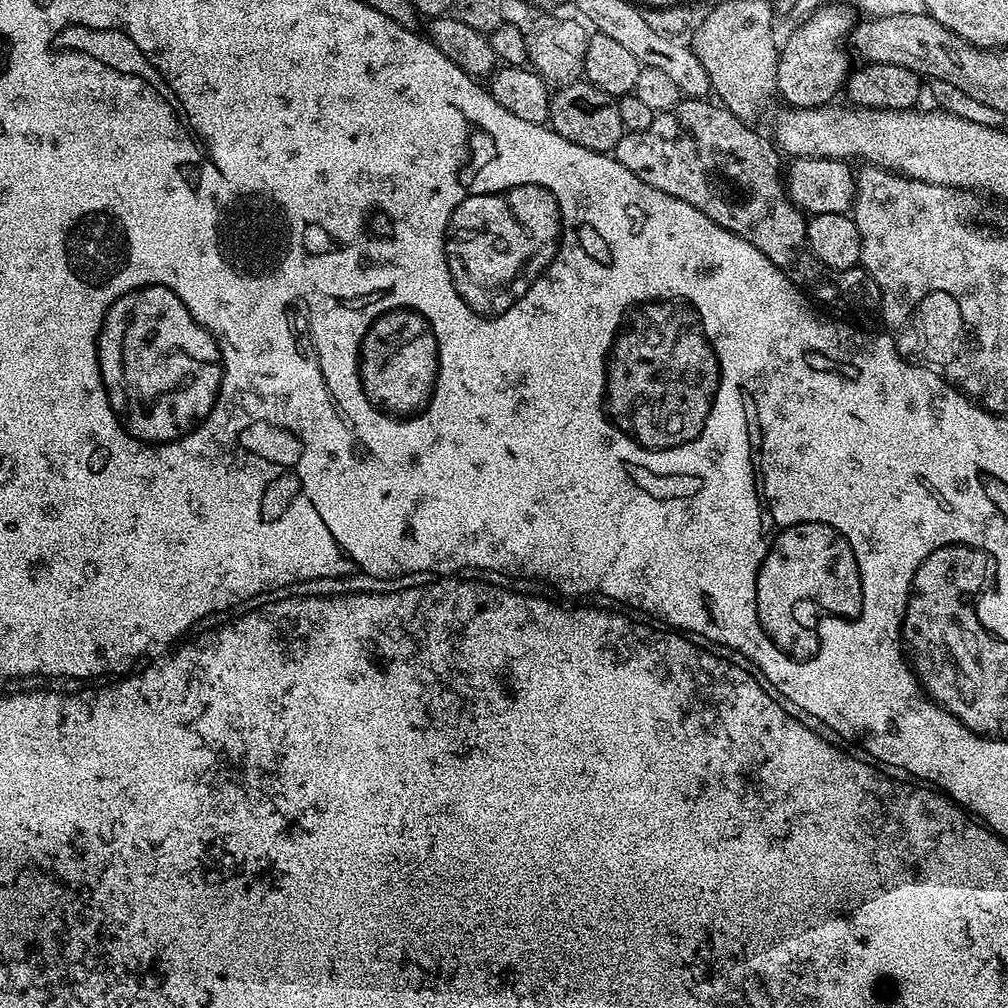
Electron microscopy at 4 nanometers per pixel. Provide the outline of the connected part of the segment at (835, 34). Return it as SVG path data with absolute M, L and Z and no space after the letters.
M827 2L815 12L805 15L804 20L792 33L788 36L788 41L783 41L782 47L779 49L780 61L776 67L776 90L779 99L784 99L785 105L791 106L796 110L816 110L827 100L832 100L836 95L841 95L842 85L847 81L850 75L850 67L848 68L848 56L844 53L846 50L846 41L849 39L850 33L854 27L853 9L844 2L833 4Z

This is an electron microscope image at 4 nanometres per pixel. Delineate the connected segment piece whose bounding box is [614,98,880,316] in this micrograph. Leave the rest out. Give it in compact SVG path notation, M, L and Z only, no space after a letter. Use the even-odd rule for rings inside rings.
M704 98L681 99L680 103L675 104L668 112L656 113L654 122L646 126L646 130L625 132L614 153L616 160L622 162L622 166L626 166L630 174L638 174L638 178L642 178L646 186L654 186L702 210L706 218L710 218L726 230L738 233L746 242L762 250L762 254L766 254L766 258L770 258L770 262L774 262L774 266L778 266L778 270L782 270L782 274L786 274L786 278L790 278L790 282L794 282L797 288L809 293L816 292L815 299L825 309L833 308L828 310L836 314L849 312L852 316L864 316L867 312L875 313L880 306L880 287L863 267L833 272L810 250L808 220L805 213L788 197L782 164L780 168L781 153L777 145L769 137L768 141L766 137L759 136L752 129L755 127L730 114L728 108L716 102L707 104L708 102Z

